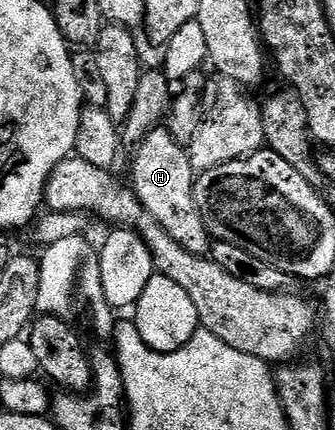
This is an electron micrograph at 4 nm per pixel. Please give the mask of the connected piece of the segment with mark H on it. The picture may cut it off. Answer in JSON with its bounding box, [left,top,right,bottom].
[129,128,209,254]

